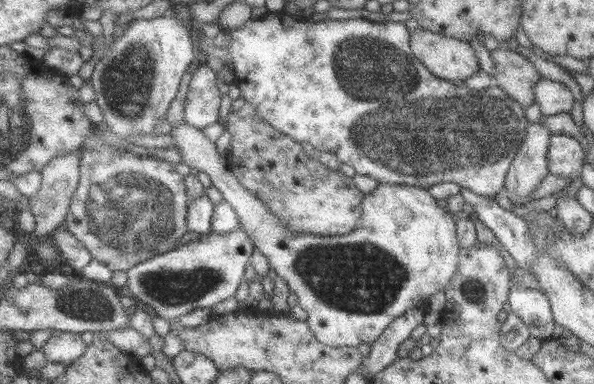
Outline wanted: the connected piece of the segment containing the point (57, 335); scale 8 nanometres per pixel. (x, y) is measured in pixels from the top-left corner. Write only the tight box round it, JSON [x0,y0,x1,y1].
[42,330,89,366]

